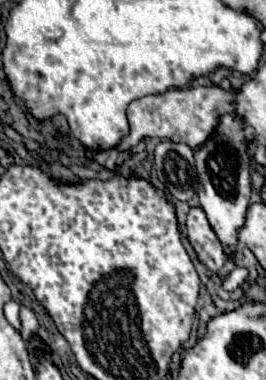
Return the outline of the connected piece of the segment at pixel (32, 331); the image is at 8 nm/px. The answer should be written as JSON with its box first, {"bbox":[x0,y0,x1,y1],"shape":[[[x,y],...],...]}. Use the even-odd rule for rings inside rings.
{"bbox":[21,306,41,342],"shape":[[[21,306],[21,322],[23,322],[21,336],[23,336],[27,342],[33,340],[33,338],[41,338],[41,336],[39,336],[39,320],[37,320],[35,314],[33,314],[29,308],[25,308],[25,306]]]}

